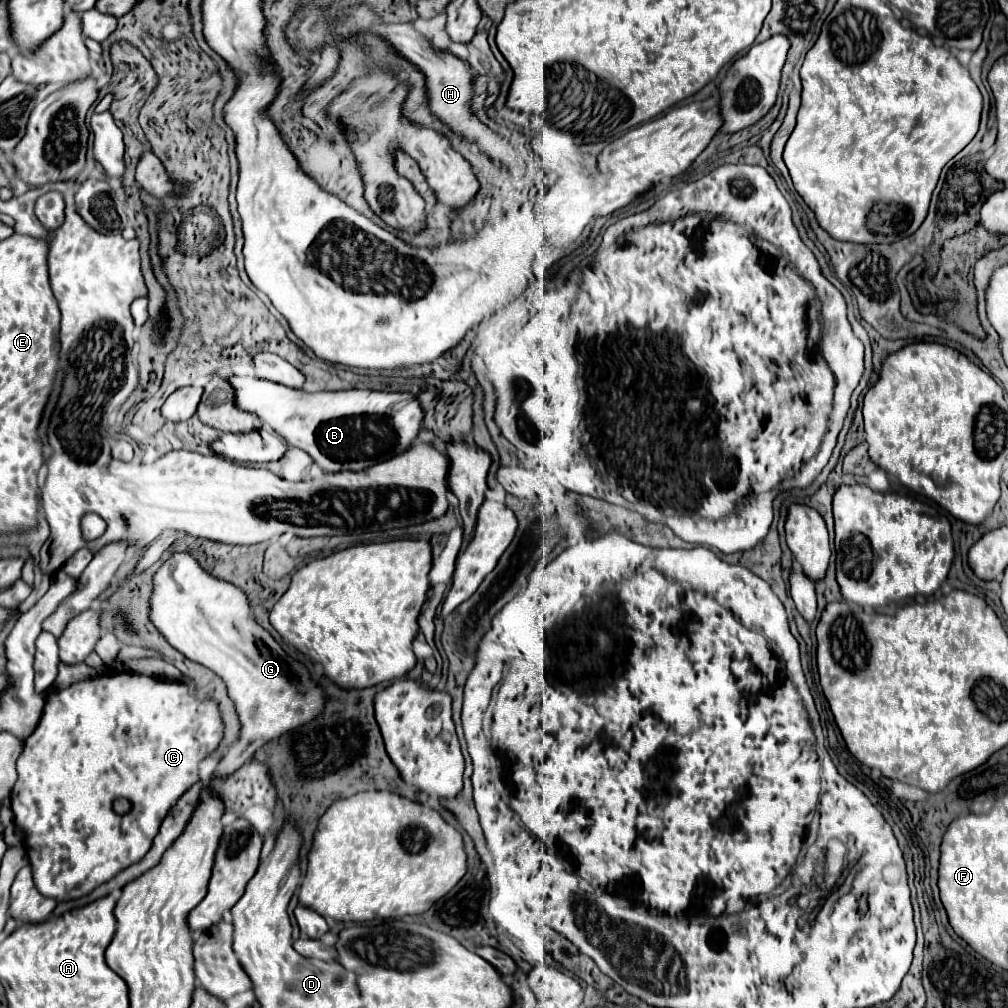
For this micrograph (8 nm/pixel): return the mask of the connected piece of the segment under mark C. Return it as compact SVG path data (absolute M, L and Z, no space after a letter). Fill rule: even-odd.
M119 672L113 676L97 676L89 678L77 684L71 684L65 690L53 690L49 692L45 700L45 708L41 714L41 720L33 734L25 740L23 752L17 760L17 772L19 780L11 792L11 810L15 814L15 824L17 828L25 834L25 850L33 866L33 876L35 876L35 886L43 896L55 898L55 900L71 900L71 898L81 898L89 894L93 888L99 884L111 880L117 872L123 868L139 862L151 848L151 842L161 826L161 820L167 816L171 806L179 800L179 796L197 780L199 774L199 762L211 754L217 744L223 738L223 720L219 714L219 708L211 700L197 700L189 694L187 686L181 682L167 682L159 680L153 676L145 674L133 674L133 672ZM115 798L127 798L133 804L133 810L125 816L117 816L113 812L113 800Z

